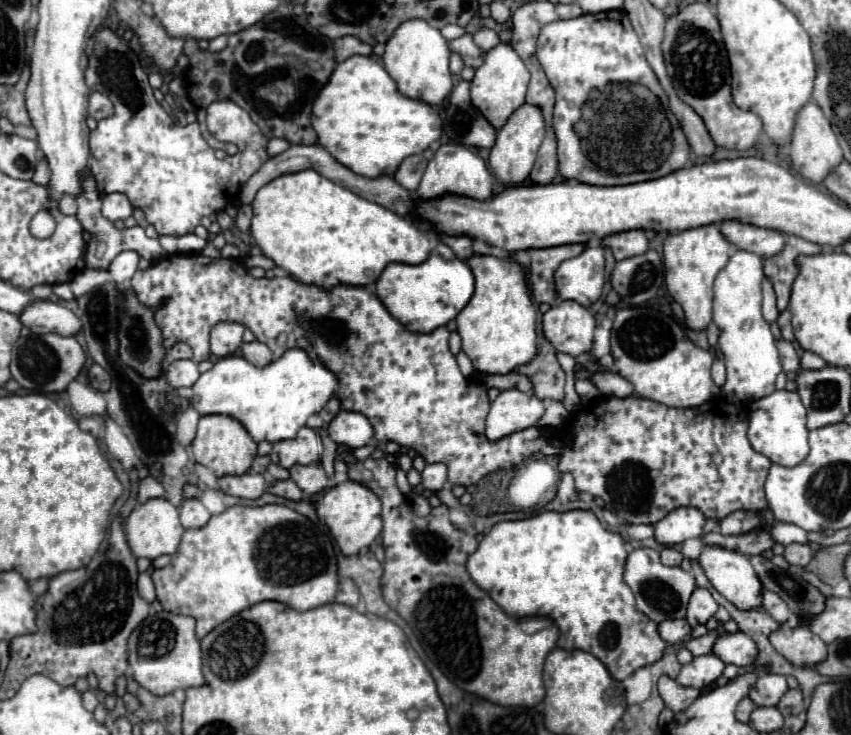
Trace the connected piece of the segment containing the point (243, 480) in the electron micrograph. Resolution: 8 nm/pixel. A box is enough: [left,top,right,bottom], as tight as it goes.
[219,473,267,499]

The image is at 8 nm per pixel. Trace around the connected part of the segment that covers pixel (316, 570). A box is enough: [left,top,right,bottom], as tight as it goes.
[151,505,337,639]

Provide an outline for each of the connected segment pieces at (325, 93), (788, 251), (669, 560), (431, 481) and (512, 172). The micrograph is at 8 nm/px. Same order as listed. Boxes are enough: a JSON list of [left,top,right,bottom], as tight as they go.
[[311,55,441,177],[763,235,823,311],[661,547,683,565],[421,463,447,491],[489,103,545,185]]

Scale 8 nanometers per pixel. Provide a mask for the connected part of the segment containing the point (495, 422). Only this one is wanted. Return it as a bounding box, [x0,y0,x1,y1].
[485,389,543,443]

